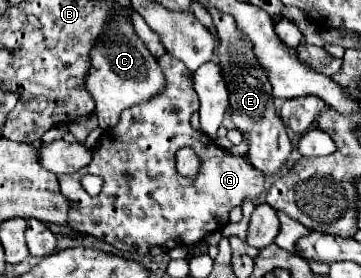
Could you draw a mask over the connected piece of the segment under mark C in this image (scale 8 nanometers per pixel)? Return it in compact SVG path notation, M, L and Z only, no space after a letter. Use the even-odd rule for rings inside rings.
M116 21L108 33L104 33L104 41L92 49L92 69L88 73L86 89L92 93L96 101L96 115L102 129L112 129L120 121L120 113L144 101L150 101L158 93L164 91L166 79L158 65L158 61L150 55L146 45L136 37L132 25L124 25L124 21Z

